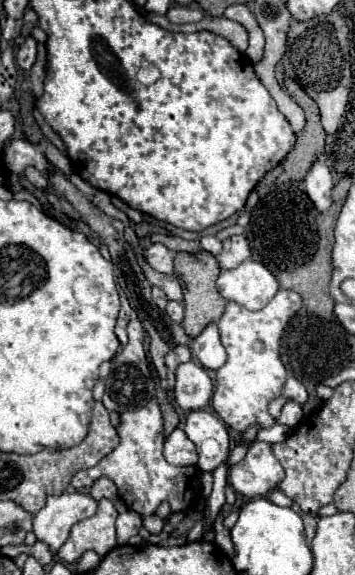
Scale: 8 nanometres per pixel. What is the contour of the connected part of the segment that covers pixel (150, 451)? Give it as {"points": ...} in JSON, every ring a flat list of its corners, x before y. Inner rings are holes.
{"points":[[150,400,142,410,136,412,124,412,122,424,118,426,120,444,102,458,94,468,82,470,72,478,72,486,76,490,90,488,98,478,110,478,120,498,126,502,128,510,136,512,138,516,150,516,156,512,160,502,168,502,174,512,184,512,192,506,196,496,200,494,200,470,194,466,172,466,166,462,162,450,160,450,160,408,156,400]]}

